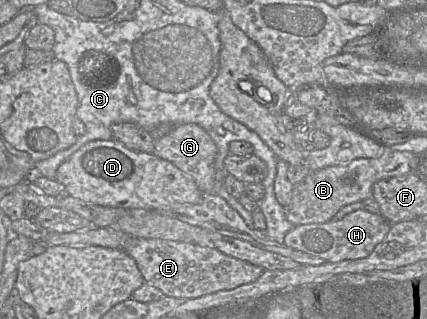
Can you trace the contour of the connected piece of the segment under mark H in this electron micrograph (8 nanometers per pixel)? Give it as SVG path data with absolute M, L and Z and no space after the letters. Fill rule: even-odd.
M356 210L339 220L295 226L286 234L283 244L322 258L327 263L357 260L366 258L371 254L374 248L385 238L390 226L391 223L380 213L374 214L366 210Z

